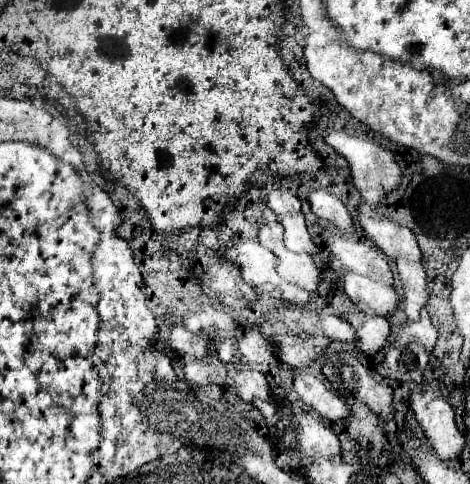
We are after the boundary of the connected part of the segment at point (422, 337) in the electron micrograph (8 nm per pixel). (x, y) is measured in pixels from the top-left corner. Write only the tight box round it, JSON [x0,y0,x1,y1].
[398,310,438,354]

